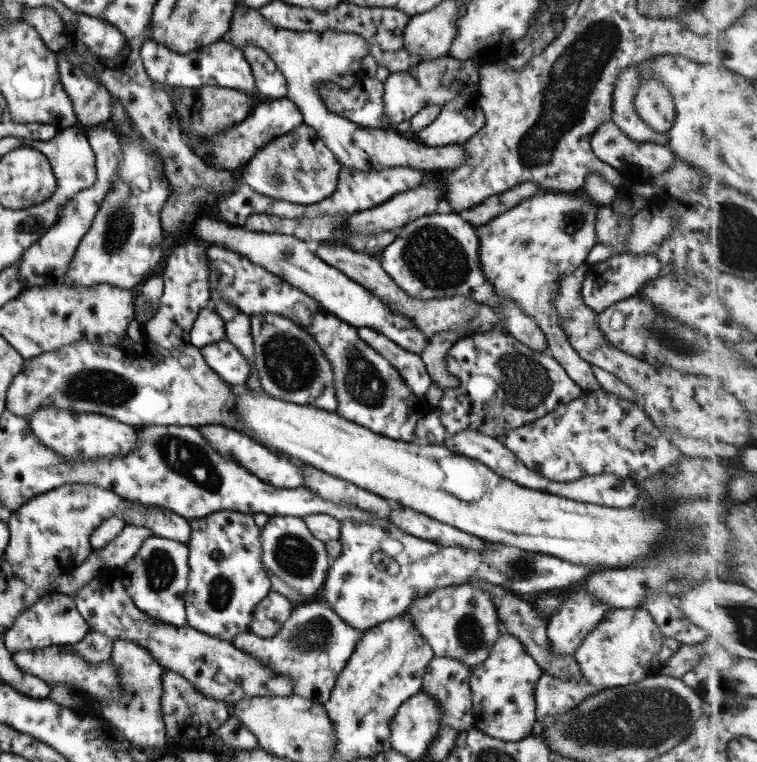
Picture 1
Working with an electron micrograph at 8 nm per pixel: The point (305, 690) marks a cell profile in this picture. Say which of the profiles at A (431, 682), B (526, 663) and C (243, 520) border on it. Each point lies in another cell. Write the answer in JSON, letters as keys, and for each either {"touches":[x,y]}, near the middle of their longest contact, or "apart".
{"A":"apart","B":"apart","C":{"touches":[238,633]}}

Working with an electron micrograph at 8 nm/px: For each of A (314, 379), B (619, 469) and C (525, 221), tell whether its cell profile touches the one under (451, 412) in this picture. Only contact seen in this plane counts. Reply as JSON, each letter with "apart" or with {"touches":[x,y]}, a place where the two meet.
{"A":"apart","B":{"touches":[544,414]},"C":{"touches":[564,371]}}

